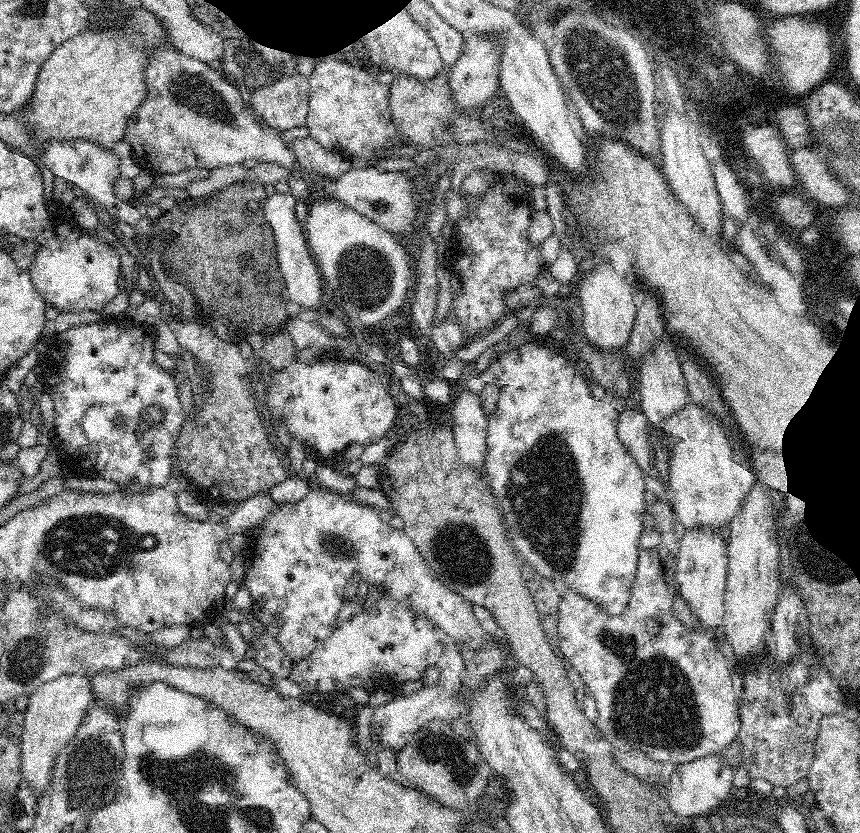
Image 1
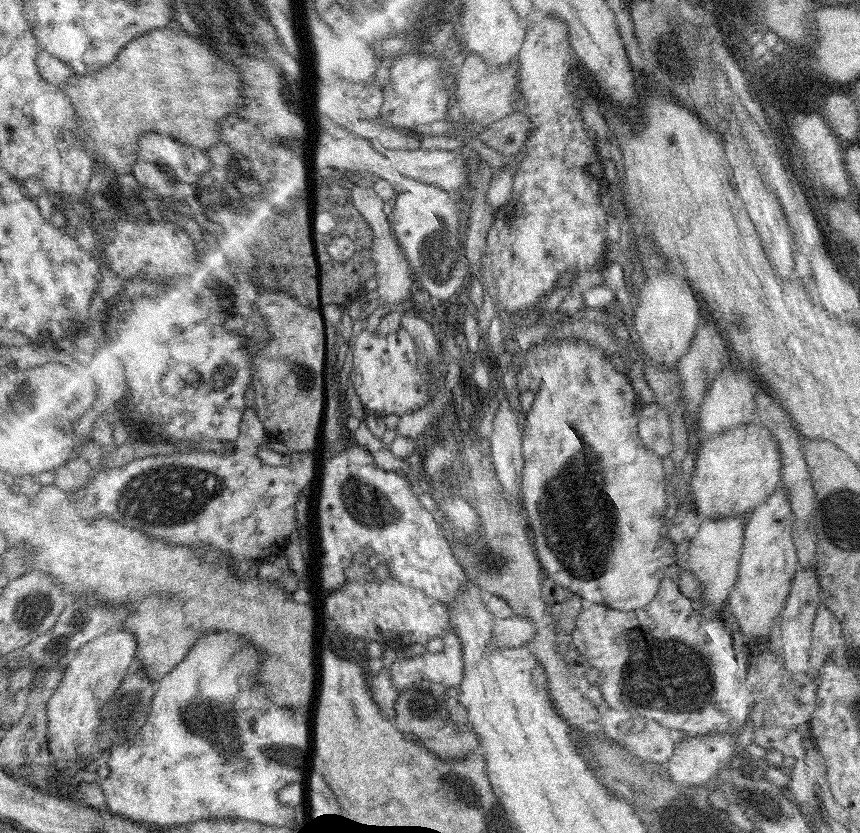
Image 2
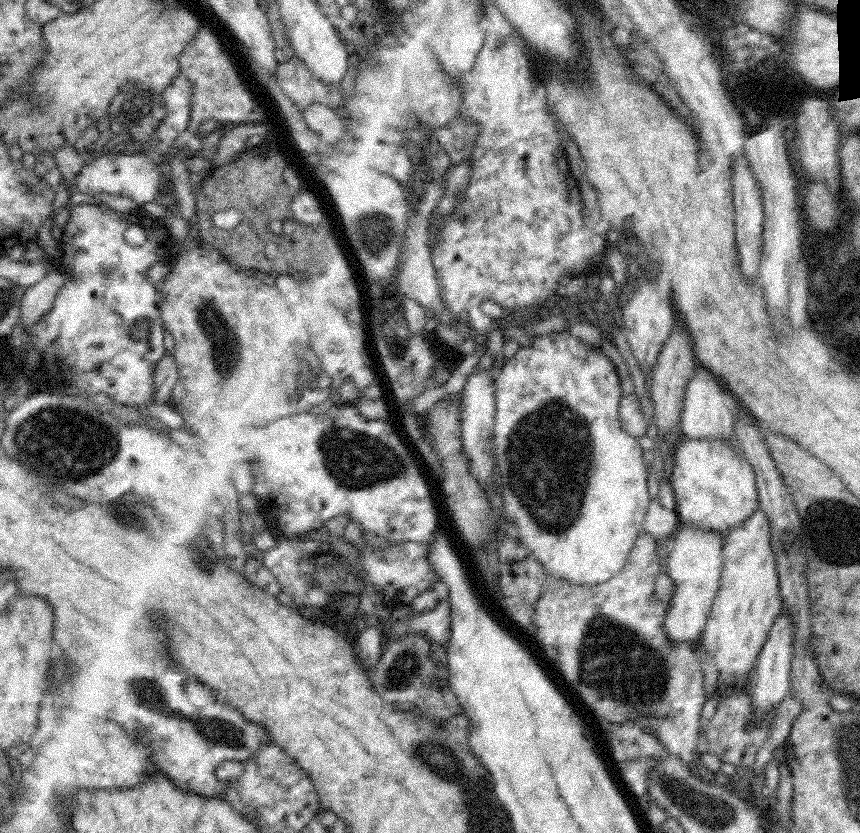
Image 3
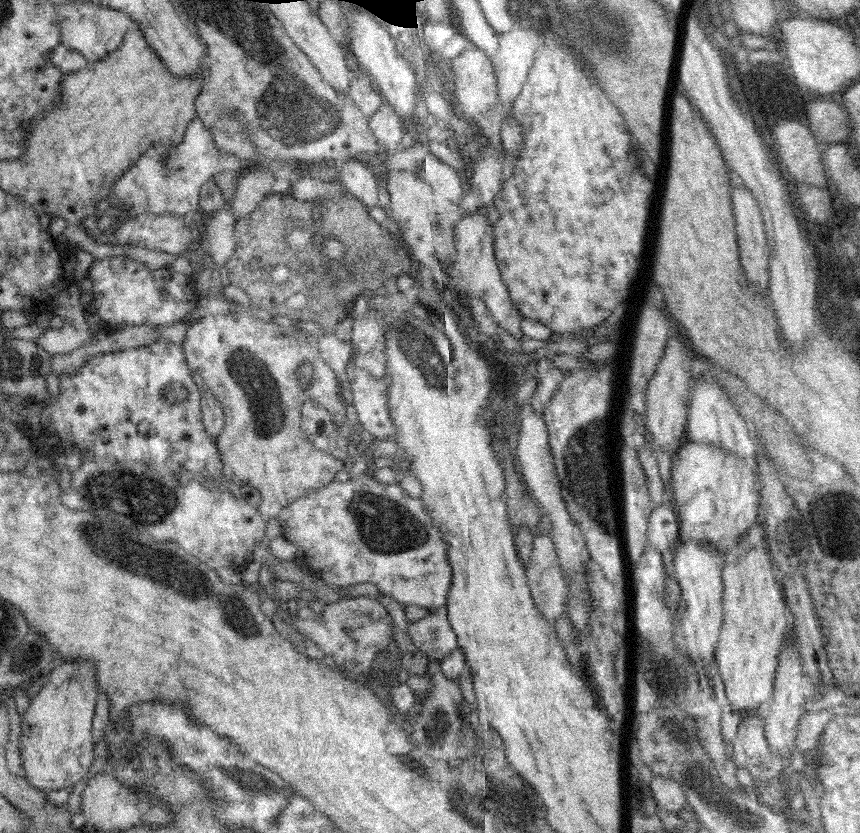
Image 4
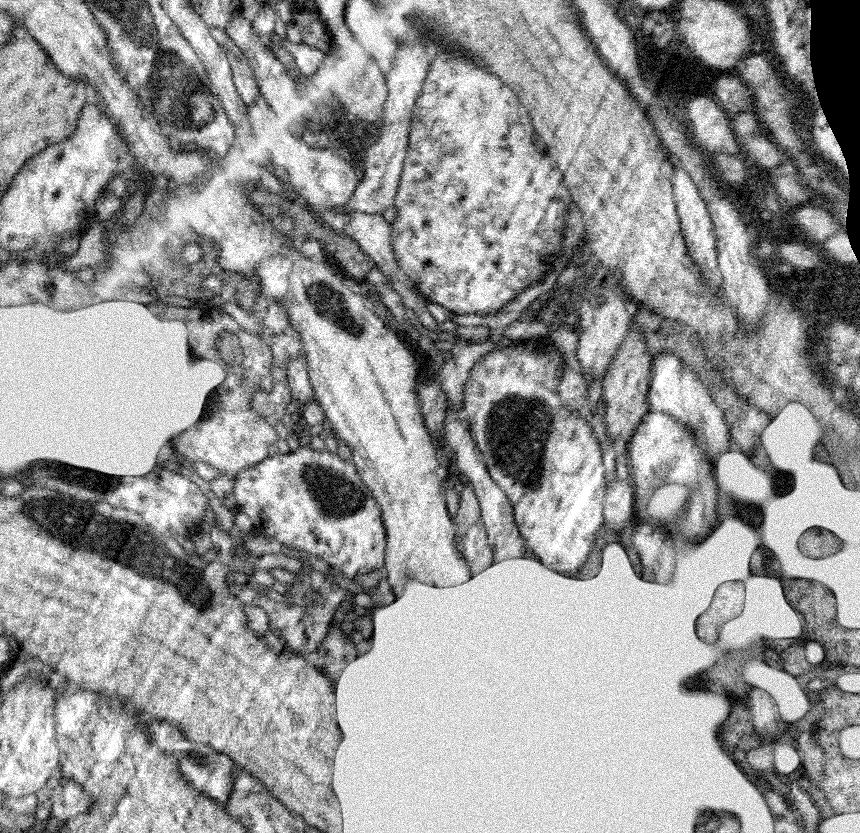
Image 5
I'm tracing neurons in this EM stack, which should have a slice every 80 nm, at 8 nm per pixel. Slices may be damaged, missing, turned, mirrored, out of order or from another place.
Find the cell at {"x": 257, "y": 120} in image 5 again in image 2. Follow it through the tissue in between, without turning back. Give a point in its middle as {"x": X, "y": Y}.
{"x": 379, "y": 134}

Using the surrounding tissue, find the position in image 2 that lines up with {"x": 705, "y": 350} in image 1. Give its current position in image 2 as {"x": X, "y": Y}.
{"x": 775, "y": 362}

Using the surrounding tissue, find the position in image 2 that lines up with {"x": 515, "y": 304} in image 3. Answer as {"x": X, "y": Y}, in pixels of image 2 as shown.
{"x": 517, "y": 317}

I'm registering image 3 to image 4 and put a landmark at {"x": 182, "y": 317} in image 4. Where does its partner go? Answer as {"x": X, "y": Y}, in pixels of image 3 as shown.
{"x": 151, "y": 259}

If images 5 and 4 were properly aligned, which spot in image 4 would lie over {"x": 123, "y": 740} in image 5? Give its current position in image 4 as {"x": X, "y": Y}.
{"x": 161, "y": 752}

